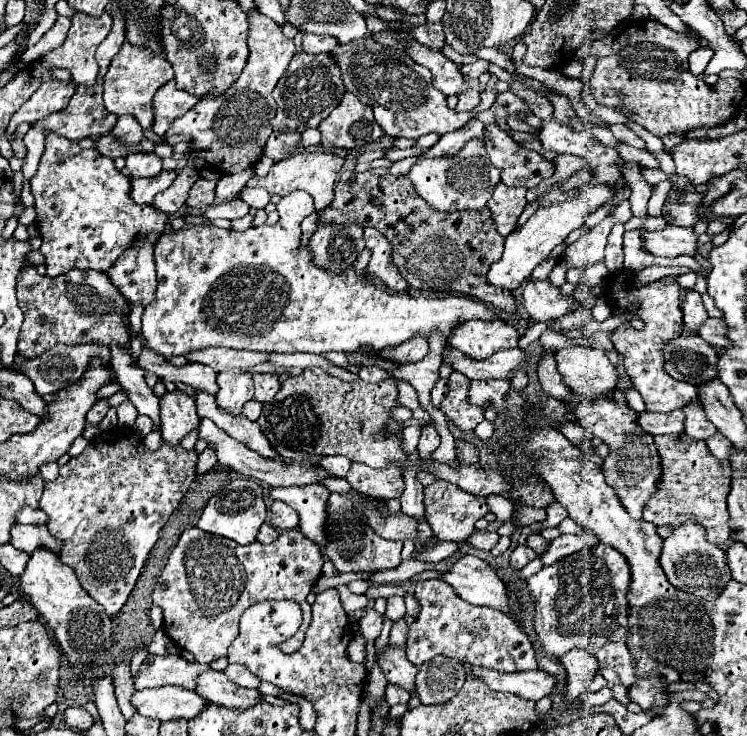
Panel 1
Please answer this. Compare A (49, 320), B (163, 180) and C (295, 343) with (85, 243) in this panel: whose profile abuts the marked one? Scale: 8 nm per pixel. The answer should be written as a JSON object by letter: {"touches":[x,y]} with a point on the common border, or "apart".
{"A":{"touches":[75,268]},"B":{"touches":[132,198]},"C":{"touches":[160,236]}}

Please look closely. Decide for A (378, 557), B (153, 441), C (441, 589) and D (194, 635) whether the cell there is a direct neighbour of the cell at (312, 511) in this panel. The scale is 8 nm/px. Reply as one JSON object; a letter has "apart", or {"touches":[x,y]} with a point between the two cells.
{"A":{"touches":[326,520]},"B":"apart","C":"apart","D":{"touches":[309,538]}}

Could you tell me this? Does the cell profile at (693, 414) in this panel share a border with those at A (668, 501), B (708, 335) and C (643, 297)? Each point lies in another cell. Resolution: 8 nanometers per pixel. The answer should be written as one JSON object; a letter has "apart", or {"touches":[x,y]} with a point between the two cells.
{"A":{"touches":[693,437]},"B":"apart","C":{"touches":[689,402]}}

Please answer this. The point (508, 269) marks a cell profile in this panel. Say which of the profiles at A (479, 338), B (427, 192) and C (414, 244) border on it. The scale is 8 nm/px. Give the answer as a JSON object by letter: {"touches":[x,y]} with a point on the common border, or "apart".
{"A":"apart","B":"apart","C":{"touches":[492,264]}}

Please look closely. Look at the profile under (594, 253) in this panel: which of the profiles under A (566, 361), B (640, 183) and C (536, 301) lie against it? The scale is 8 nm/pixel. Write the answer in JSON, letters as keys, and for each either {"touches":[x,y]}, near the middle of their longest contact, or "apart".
{"A":"apart","B":{"touches":[630,207]},"C":"apart"}

